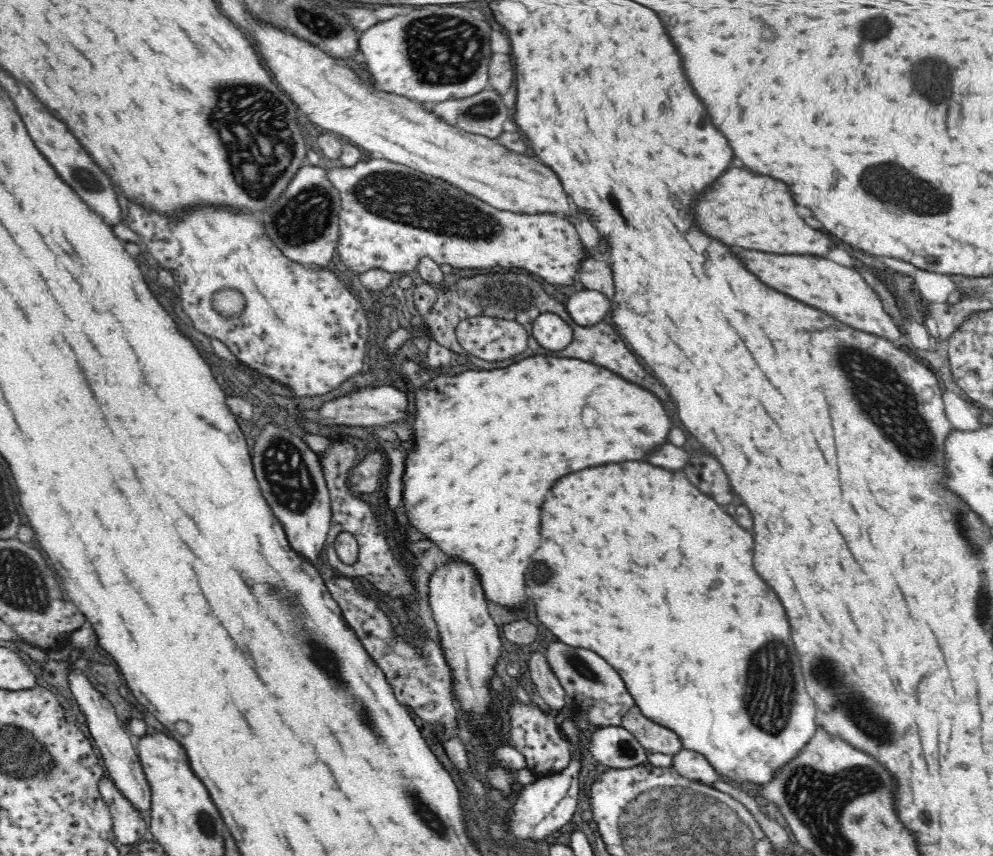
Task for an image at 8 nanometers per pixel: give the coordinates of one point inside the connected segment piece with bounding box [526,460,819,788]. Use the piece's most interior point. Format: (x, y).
(703, 646)

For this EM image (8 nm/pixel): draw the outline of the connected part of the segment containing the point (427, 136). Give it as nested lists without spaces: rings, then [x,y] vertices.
[[[247,11],[246,15],[253,22],[252,27],[254,27],[256,41],[260,43],[258,47],[260,46],[260,52],[263,54],[262,58],[266,58],[268,68],[274,74],[278,86],[294,100],[301,118],[306,118],[317,126],[336,132],[340,138],[344,138],[344,141],[352,142],[355,146],[368,150],[378,159],[384,157],[428,176],[438,177],[498,210],[530,215],[554,213],[563,218],[580,212],[578,208],[576,210],[572,208],[572,200],[562,190],[562,182],[558,180],[556,172],[550,166],[538,162],[534,156],[518,153],[500,144],[497,139],[466,132],[452,126],[428,110],[424,104],[407,99],[405,96],[376,90],[360,80],[352,69],[335,57],[328,56],[309,42],[300,40],[285,30],[254,23],[254,19],[247,14]]]

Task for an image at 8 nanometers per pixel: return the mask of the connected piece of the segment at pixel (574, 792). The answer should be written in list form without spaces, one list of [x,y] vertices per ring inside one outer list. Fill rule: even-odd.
[[[574,759],[562,772],[538,779],[533,784],[523,787],[515,796],[516,804],[511,816],[513,821],[511,824],[506,823],[512,834],[517,838],[540,840],[564,824],[568,824],[572,820],[572,816],[576,814],[576,806],[578,806],[579,772],[578,759]]]

